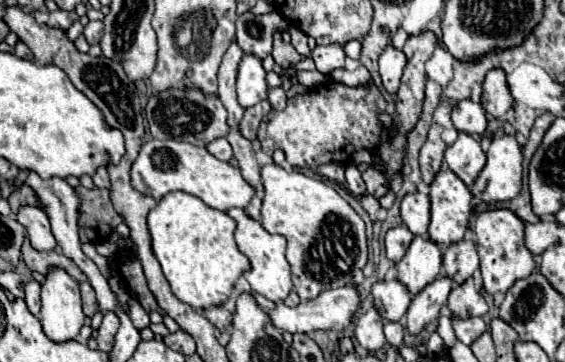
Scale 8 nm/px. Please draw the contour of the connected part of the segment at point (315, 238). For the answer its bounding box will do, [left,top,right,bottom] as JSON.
[260,164,366,300]

